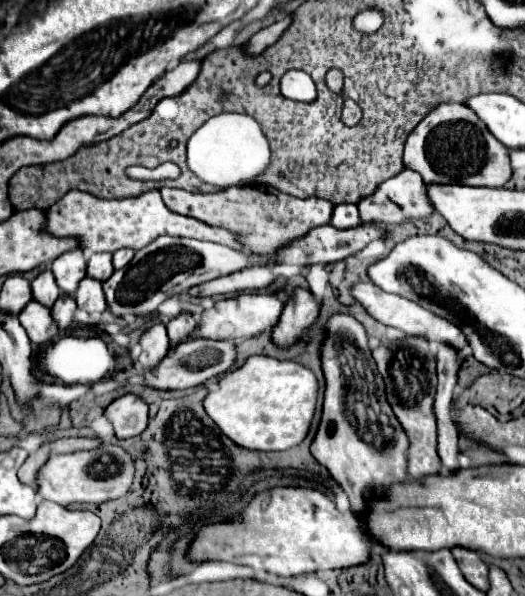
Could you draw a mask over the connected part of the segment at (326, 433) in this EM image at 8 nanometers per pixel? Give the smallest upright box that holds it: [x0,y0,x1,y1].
[310,313,410,519]

